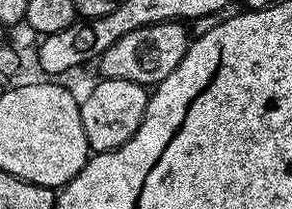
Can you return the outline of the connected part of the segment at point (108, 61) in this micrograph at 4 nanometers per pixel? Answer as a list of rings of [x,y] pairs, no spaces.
[[[181,21],[157,22],[144,28],[136,28],[136,32],[128,32],[128,36],[120,36],[108,52],[104,52],[98,59],[99,75],[112,80],[132,80],[136,84],[153,88],[165,80],[168,72],[184,60],[186,50],[192,41],[191,35],[186,35],[186,30]]]

